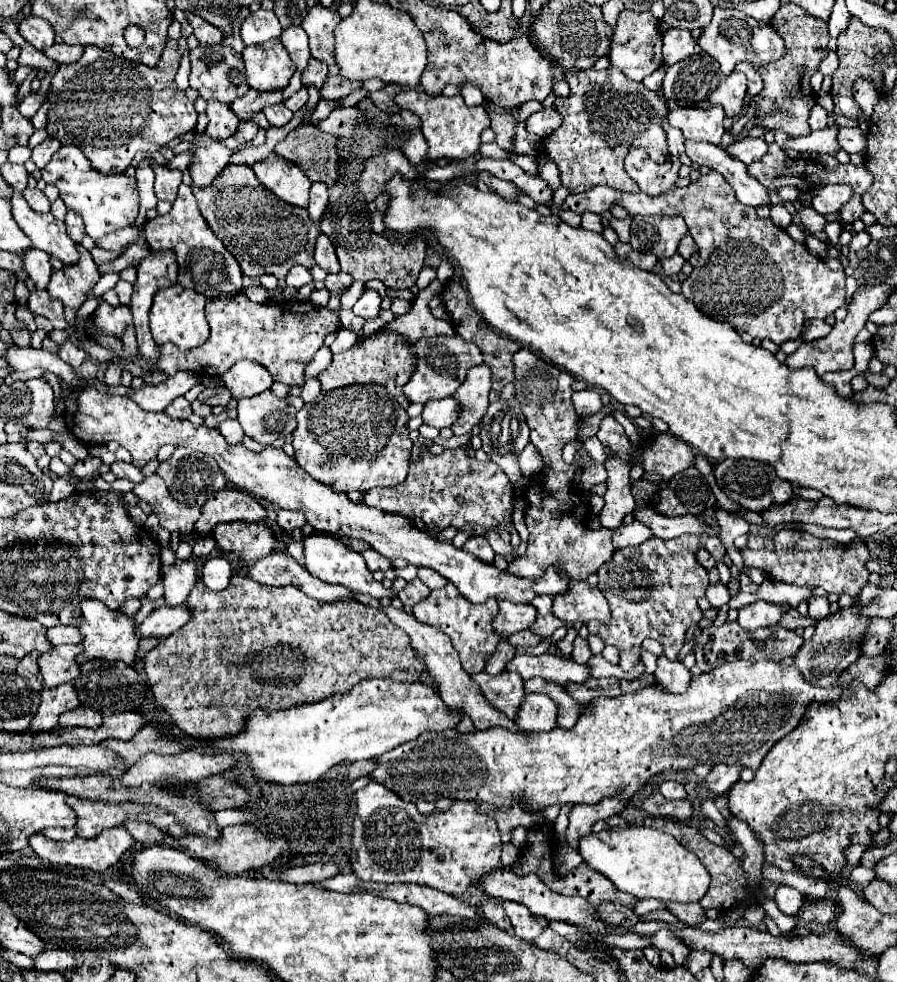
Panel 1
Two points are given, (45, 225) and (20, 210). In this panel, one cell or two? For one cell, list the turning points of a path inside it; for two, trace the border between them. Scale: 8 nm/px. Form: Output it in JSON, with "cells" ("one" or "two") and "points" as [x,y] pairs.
{"cells":"one","points":[[26,223]]}

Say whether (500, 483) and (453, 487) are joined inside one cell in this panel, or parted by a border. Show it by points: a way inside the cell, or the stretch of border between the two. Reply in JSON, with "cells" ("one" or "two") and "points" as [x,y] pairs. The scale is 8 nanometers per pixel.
{"cells":"one","points":[[477,479]]}

